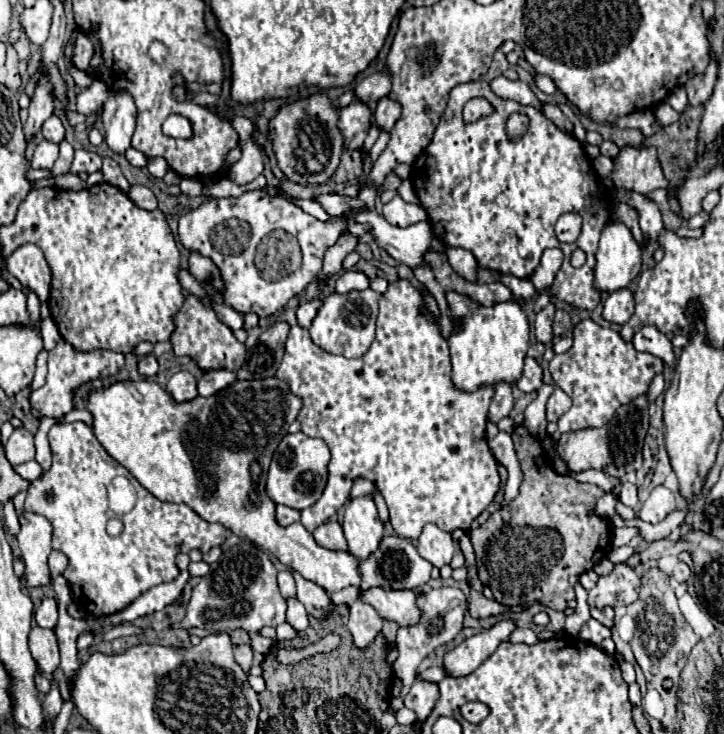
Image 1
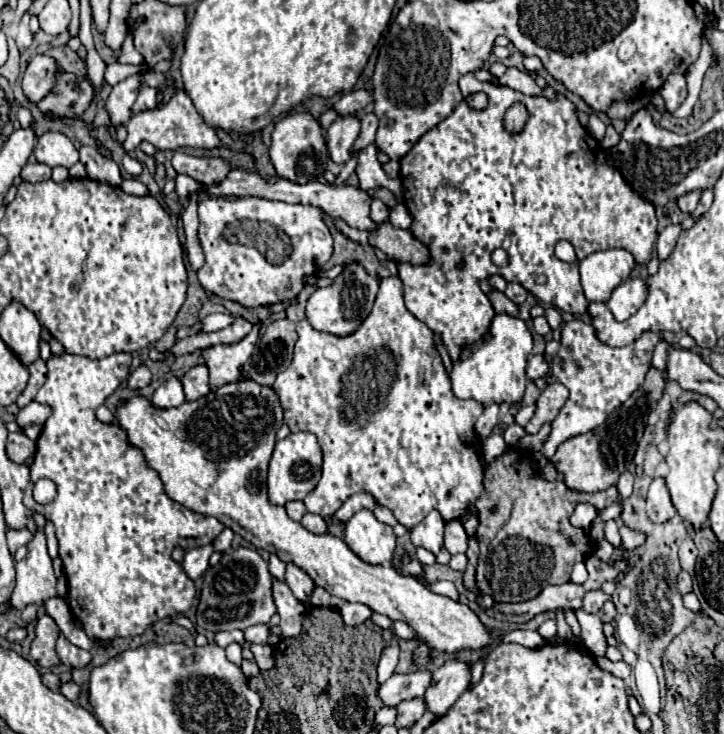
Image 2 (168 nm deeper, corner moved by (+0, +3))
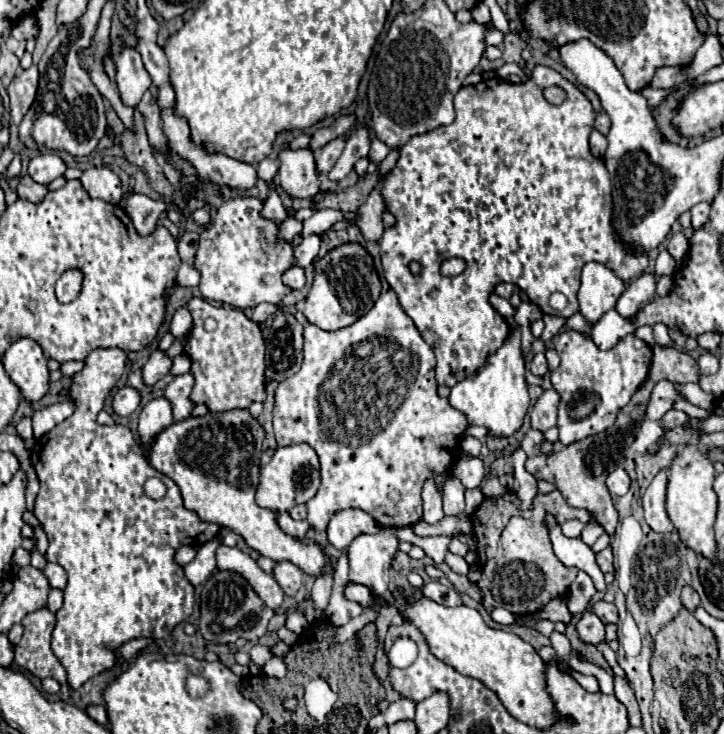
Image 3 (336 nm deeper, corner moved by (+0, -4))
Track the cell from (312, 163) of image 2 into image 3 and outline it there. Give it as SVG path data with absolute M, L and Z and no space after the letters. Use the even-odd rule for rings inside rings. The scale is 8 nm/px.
M284 145L282 151L278 153L278 161L280 187L292 199L310 197L320 191L320 173L316 169L314 153L308 147L290 149L288 145Z

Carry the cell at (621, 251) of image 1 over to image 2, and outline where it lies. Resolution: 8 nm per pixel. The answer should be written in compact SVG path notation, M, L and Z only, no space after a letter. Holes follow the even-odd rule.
M600 250L588 254L580 262L580 280L586 300L606 302L612 290L630 276L632 268L632 254L624 250Z

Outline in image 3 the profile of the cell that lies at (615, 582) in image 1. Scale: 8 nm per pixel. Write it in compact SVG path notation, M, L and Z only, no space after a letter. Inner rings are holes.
M588 611L584 613L584 617L578 621L576 625L580 637L592 645L596 645L598 641L604 641L604 623L598 619L596 613Z

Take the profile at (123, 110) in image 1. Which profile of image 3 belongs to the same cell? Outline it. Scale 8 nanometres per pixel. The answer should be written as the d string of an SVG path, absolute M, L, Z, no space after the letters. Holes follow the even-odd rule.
M124 49L116 59L116 83L120 99L128 107L136 107L142 95L152 87L152 79L136 49Z

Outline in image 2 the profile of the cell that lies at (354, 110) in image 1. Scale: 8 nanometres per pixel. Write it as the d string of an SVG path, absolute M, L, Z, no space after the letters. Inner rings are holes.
M340 116L326 130L326 146L328 154L336 164L344 164L350 160L352 140L360 134L360 120L356 116Z

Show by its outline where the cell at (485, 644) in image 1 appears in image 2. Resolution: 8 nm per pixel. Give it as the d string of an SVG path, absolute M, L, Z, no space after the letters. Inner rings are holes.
M450 660L432 672L432 682L424 694L426 710L436 718L444 716L470 684L470 664Z

